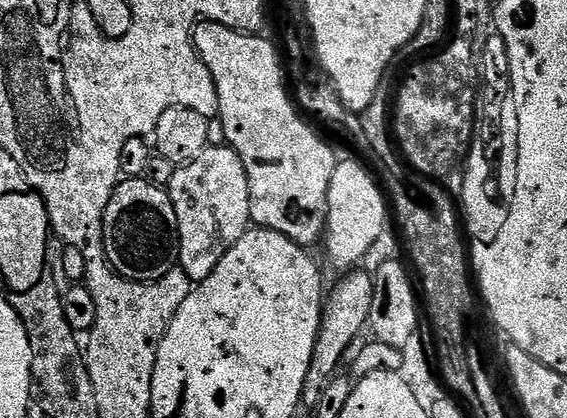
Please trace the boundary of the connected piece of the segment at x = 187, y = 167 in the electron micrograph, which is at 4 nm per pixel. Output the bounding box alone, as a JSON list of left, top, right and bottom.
[164,142,246,269]

